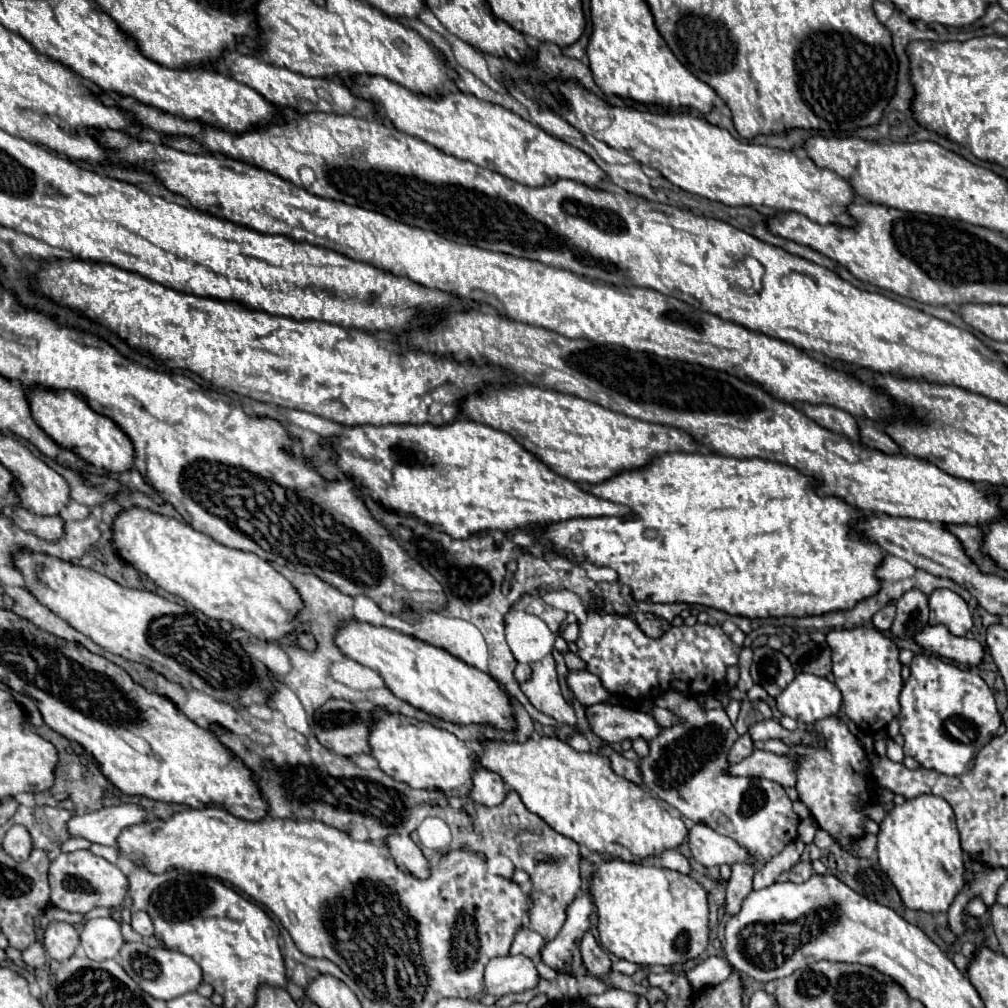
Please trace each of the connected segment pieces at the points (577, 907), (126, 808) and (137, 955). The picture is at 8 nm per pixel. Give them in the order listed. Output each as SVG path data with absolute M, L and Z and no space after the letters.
M581 892L565 910L567 920L551 942L547 942L541 950L541 958L555 972L567 972L581 976L581 954L579 944L583 934L591 926L591 914L595 912L595 904L589 892Z
M117 804L101 808L97 812L77 814L69 820L71 836L83 836L95 844L117 846L117 836L121 830L147 822L149 812L137 804Z
M125 942L119 950L117 960L147 994L159 1000L171 1000L185 992L193 992L201 984L201 968L197 966L197 962L177 950L167 950L163 946L151 948L143 942Z

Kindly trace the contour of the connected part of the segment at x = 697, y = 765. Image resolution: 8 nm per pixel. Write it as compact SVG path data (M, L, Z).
M675 690L661 694L657 702L679 716L681 724L663 728L663 732L649 742L649 756L639 760L643 782L659 794L663 802L677 808L683 818L707 824L749 852L753 862L731 866L733 874L727 882L725 908L733 916L741 908L743 898L753 890L753 874L797 838L799 816L793 812L791 800L781 784L767 778L733 778L727 774L727 752L739 734L723 708L703 710L693 698Z

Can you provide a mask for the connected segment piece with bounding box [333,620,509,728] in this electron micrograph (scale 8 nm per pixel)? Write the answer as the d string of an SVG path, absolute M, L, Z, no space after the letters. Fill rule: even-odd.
M343 620L333 640L345 656L375 670L397 698L419 710L437 718L449 718L449 722L491 724L495 728L509 726L509 696L503 694L501 686L487 672L461 662L443 648L399 634L387 626L373 626L359 620Z

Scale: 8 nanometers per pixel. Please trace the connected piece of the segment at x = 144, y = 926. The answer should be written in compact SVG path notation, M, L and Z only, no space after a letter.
M133 912L133 920L131 920L133 930L137 930L143 938L153 936L153 922L149 918L147 912Z

